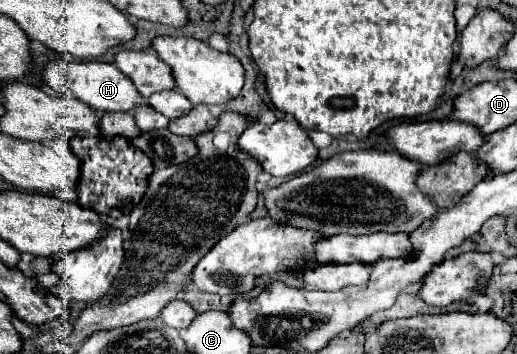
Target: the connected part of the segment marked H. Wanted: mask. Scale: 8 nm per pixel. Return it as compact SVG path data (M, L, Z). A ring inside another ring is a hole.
M71 61L67 63L67 75L65 75L65 87L83 103L87 103L89 107L93 107L99 113L107 113L107 111L127 111L133 113L133 109L137 105L147 103L147 99L143 99L133 81L123 75L115 65L111 63L103 63L103 61Z

